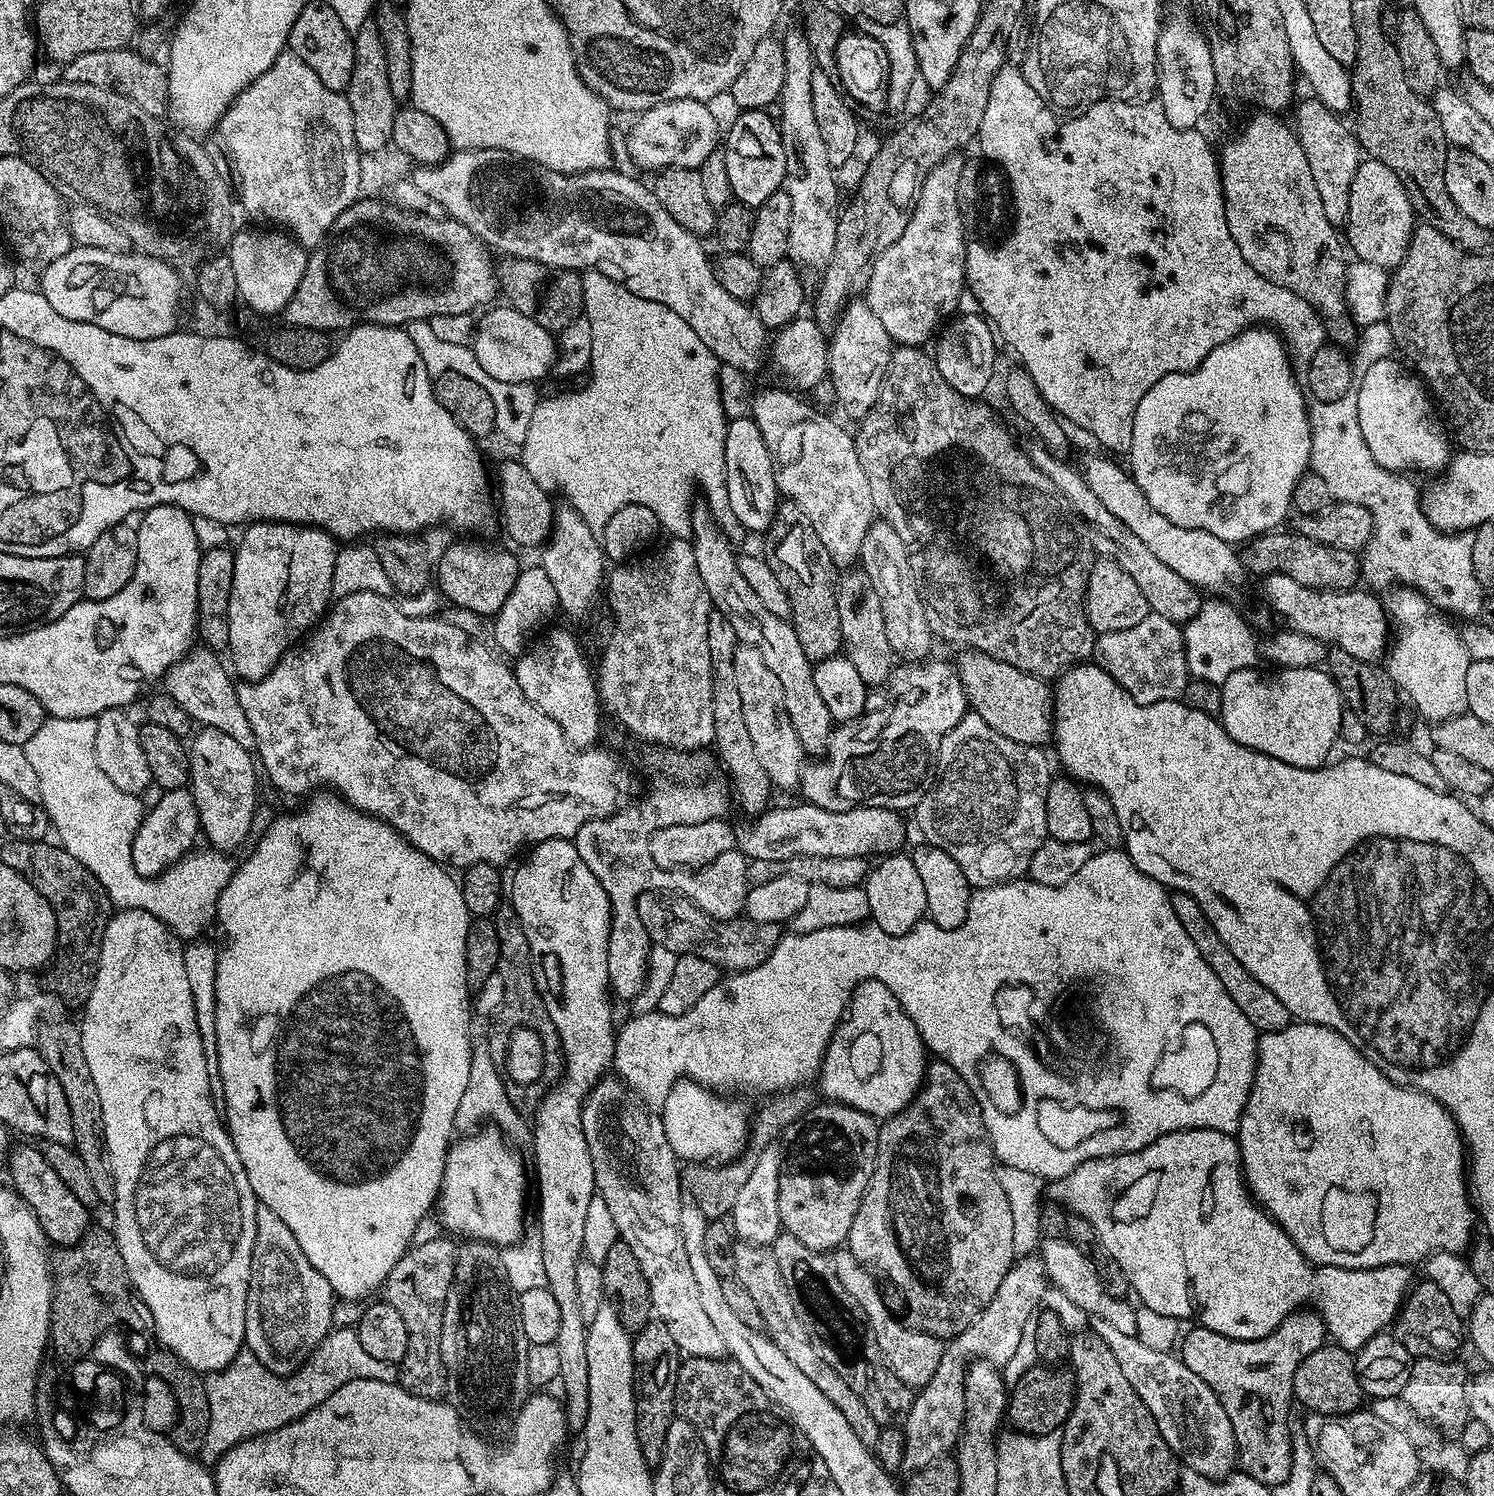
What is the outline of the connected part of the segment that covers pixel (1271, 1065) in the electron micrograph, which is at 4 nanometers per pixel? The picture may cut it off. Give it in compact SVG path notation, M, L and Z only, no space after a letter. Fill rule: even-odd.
M1291 1022L1276 1033L1263 1033L1256 1045L1256 1073L1252 1089L1240 1119L1238 1133L1240 1166L1244 1170L1244 1183L1252 1199L1278 1222L1282 1230L1298 1246L1305 1260L1316 1266L1333 1270L1345 1268L1381 1268L1406 1264L1416 1266L1436 1252L1463 1253L1473 1243L1472 1227L1477 1227L1478 1216L1470 1195L1470 1180L1466 1175L1466 1145L1448 1109L1432 1096L1397 1082L1383 1072L1379 1064L1367 1060L1342 1034L1321 1024Z

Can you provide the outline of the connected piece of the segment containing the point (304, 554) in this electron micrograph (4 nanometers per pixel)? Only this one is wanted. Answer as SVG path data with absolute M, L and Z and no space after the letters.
M257 522L247 525L243 532L240 545L234 548L234 582L230 586L228 611L230 642L226 652L232 655L231 671L237 677L240 675L241 681L255 682L270 674L270 670L288 653L288 649L305 634L311 633L327 613L333 599L332 579L338 544L321 528L303 524Z

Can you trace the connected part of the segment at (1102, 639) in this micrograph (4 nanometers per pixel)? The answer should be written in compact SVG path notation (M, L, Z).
M1149 614L1138 626L1101 632L1096 638L1095 659L1140 704L1180 700L1190 679L1181 625L1170 618Z

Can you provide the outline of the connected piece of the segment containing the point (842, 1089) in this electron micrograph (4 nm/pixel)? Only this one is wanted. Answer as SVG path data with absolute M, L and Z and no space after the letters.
M864 980L852 989L848 1007L830 1038L818 1073L819 1091L824 1091L829 1101L857 1108L877 1118L887 1118L902 1111L916 1097L923 1085L929 1063L930 1056L924 1040L910 1014L902 1010L896 995L878 980Z

